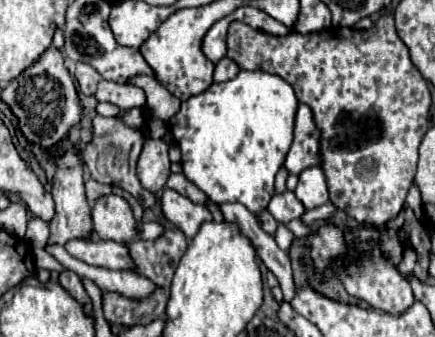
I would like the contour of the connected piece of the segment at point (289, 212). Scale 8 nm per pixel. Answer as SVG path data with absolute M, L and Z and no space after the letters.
M284 191L284 193L276 193L270 203L268 203L268 211L272 213L272 217L280 223L288 223L292 219L298 219L306 209L304 205L296 199L296 195L292 191Z

